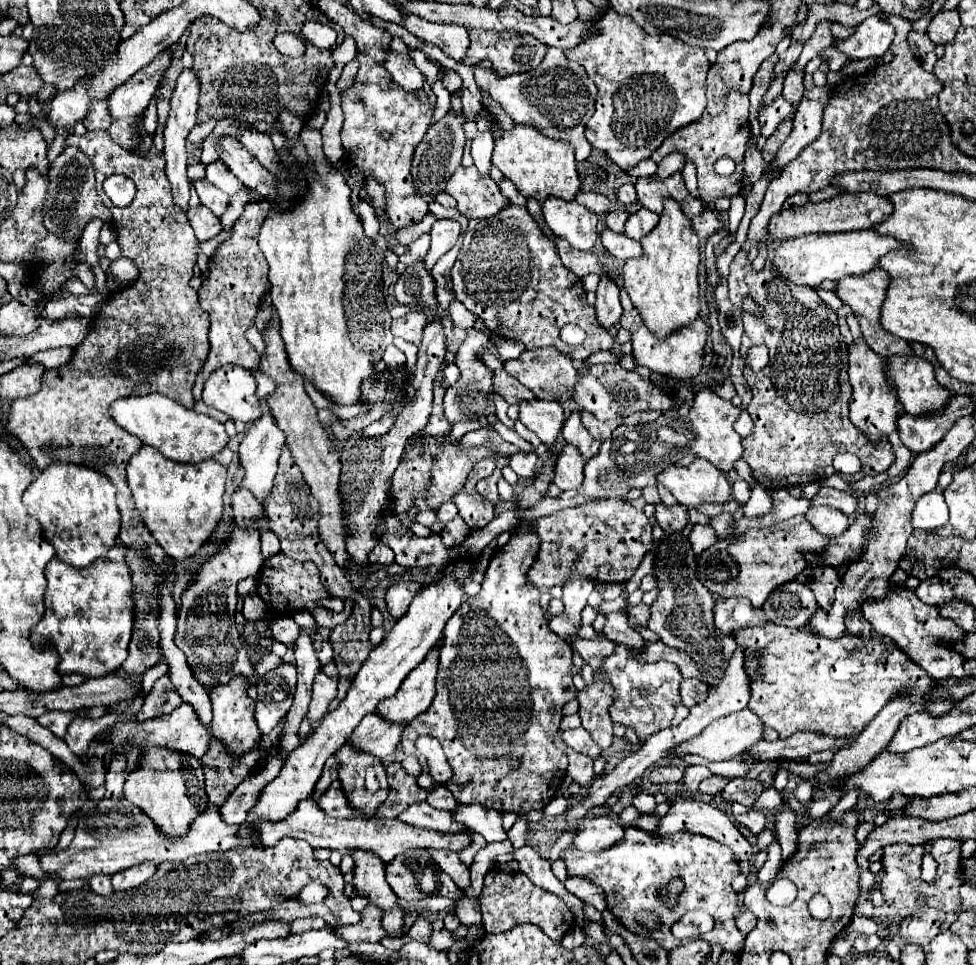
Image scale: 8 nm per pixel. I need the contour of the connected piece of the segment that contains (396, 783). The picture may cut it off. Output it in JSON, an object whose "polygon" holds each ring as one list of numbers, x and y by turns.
{"polygon":[[390,763,386,767,390,795,386,803,376,811,376,817,398,817,408,805,424,801,428,791,422,791,412,775,404,771,400,763]]}

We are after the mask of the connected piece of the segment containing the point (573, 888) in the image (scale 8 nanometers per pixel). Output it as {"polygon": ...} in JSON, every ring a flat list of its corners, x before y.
{"polygon":[[568,877,564,885,566,885,566,889,568,889,572,895,576,895,584,905,592,905,592,907,596,907,598,911,604,911,604,909,606,909,606,895,604,895,604,891,602,891,598,885,594,885,592,881,580,879,580,877]]}

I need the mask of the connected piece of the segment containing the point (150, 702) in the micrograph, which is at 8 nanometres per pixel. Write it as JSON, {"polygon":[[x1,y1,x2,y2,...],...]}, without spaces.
{"polygon":[[162,675,152,691,144,697,144,705,142,709,138,711,136,719,138,721,144,721,144,719,154,719,154,717,160,717,164,713,170,713,174,711,178,705,182,703,178,691,174,691,174,685,170,683,170,677,168,675]]}

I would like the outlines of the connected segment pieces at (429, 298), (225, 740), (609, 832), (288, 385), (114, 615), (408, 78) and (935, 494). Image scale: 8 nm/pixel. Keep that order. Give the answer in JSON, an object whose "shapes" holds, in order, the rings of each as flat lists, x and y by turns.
{"shapes":[[[416,263,408,267,394,287,396,301,404,305,422,305,428,309,436,309,436,295,434,295,434,279,424,269,424,263]],[[242,675,234,677,228,685,216,685,210,689,212,711,214,711,212,735,222,741,222,745,226,747,232,759,242,759,248,751,252,751,260,743,260,731,254,721,254,701,246,695,246,691,248,691,248,683,246,677]],[[588,817,578,825,574,835,574,847,586,853,604,851,616,845,624,837,624,827,614,819,602,817]],[[270,319,264,331,264,337,262,337,266,349,264,349,264,355,260,355,260,365,256,371,270,375,278,383,274,395,270,395,266,403,270,407,270,413,274,415,274,421,278,421,278,427,286,433,286,445,290,447,292,459,300,467,304,481,308,483,314,499,320,505,320,521,318,521,320,539,324,541,328,551,334,555,338,565,348,565,350,555,346,553,346,539,344,539,344,529,342,529,342,499,338,493,338,481,340,481,340,469,342,469,340,451,332,445,330,437,320,425,316,417,316,407,312,399,308,397,308,393,304,391,304,379,296,375,296,371,290,367,282,337,278,331,280,331,278,321]],[[118,541,108,551,108,559,98,559,84,569,70,567,68,563,60,561,58,557,54,557,46,565,46,581,48,581,48,587,44,593,46,613,44,613,42,621,36,625,30,641,34,643,34,647,56,649,56,653,60,655,60,663,58,663,60,675,80,673,84,677,94,679,94,677,104,677,104,675,114,673,124,663,124,659,128,655,132,627,134,627,134,599,130,595,132,575,124,561,124,553,126,553,126,547]],[[388,49,386,51,386,63,384,63,384,67,392,75,394,83,398,83,402,89,416,91,416,89,424,87,424,77,418,71,418,67,412,63,412,59,408,57,408,53,398,55,392,49]],[[940,487,922,495,912,511,912,527,914,529,934,531,934,529,942,527,946,523,946,519,948,519,948,507,946,507]]]}

